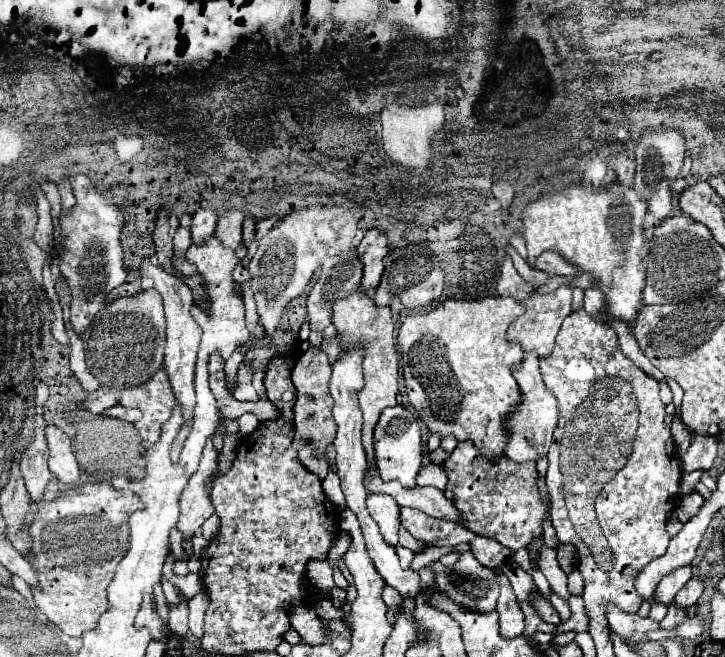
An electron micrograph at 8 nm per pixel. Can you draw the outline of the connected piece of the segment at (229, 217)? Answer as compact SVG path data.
M228 208L220 218L216 226L216 236L220 242L228 248L236 248L242 242L242 220L244 214L236 208Z

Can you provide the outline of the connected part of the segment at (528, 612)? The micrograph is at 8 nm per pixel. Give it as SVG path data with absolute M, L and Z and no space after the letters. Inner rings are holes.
M518 600L518 604L520 604L522 612L524 612L524 620L526 620L526 634L528 634L528 636L530 636L530 634L534 634L534 632L551 633L555 631L557 626L544 622L544 620L540 618L540 614L538 614L538 612L528 604L528 602Z

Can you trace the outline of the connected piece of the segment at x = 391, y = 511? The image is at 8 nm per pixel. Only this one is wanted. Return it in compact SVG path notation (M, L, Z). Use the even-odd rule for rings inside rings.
M368 494L366 506L370 516L382 530L382 536L388 544L398 544L398 528L400 528L400 508L396 500L388 494Z

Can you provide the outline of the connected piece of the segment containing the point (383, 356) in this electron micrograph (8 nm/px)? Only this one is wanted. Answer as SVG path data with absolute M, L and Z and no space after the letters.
M356 290L354 294L334 302L334 318L332 318L336 330L342 334L342 350L348 350L352 346L364 348L364 390L360 392L360 408L364 414L364 428L362 428L362 442L366 448L366 456L370 460L370 466L374 466L374 446L372 446L372 432L380 418L380 412L388 406L396 406L398 396L398 366L400 366L400 354L396 350L394 340L394 322L392 322L392 310L380 308L374 304L372 294L364 290Z

